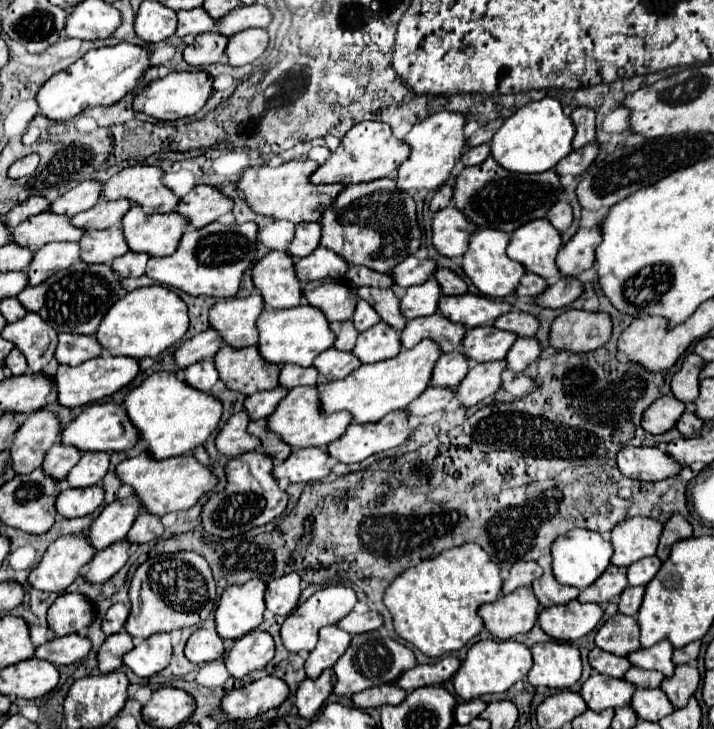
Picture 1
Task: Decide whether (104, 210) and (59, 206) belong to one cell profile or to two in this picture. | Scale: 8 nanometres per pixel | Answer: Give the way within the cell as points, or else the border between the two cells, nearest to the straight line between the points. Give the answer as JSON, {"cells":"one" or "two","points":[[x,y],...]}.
{"cells":"two","points":[[70,218],[77,213],[92,209],[100,201],[100,198],[103,197]]}

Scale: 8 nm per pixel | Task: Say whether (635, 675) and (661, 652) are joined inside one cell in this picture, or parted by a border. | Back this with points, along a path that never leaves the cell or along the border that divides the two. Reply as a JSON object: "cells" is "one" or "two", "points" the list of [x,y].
{"cells":"two","points":[[632,665],[641,667],[641,669],[660,671],[661,673],[663,673],[663,675],[665,675],[665,678]]}

